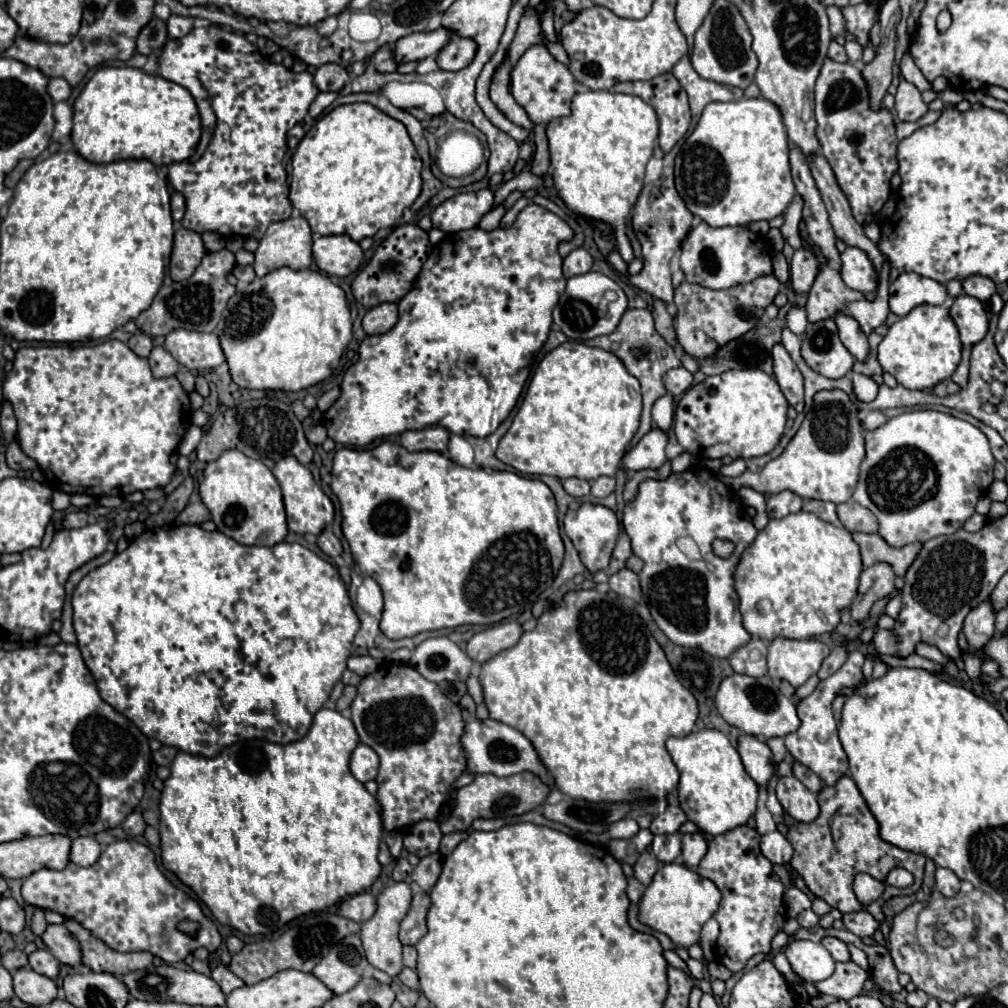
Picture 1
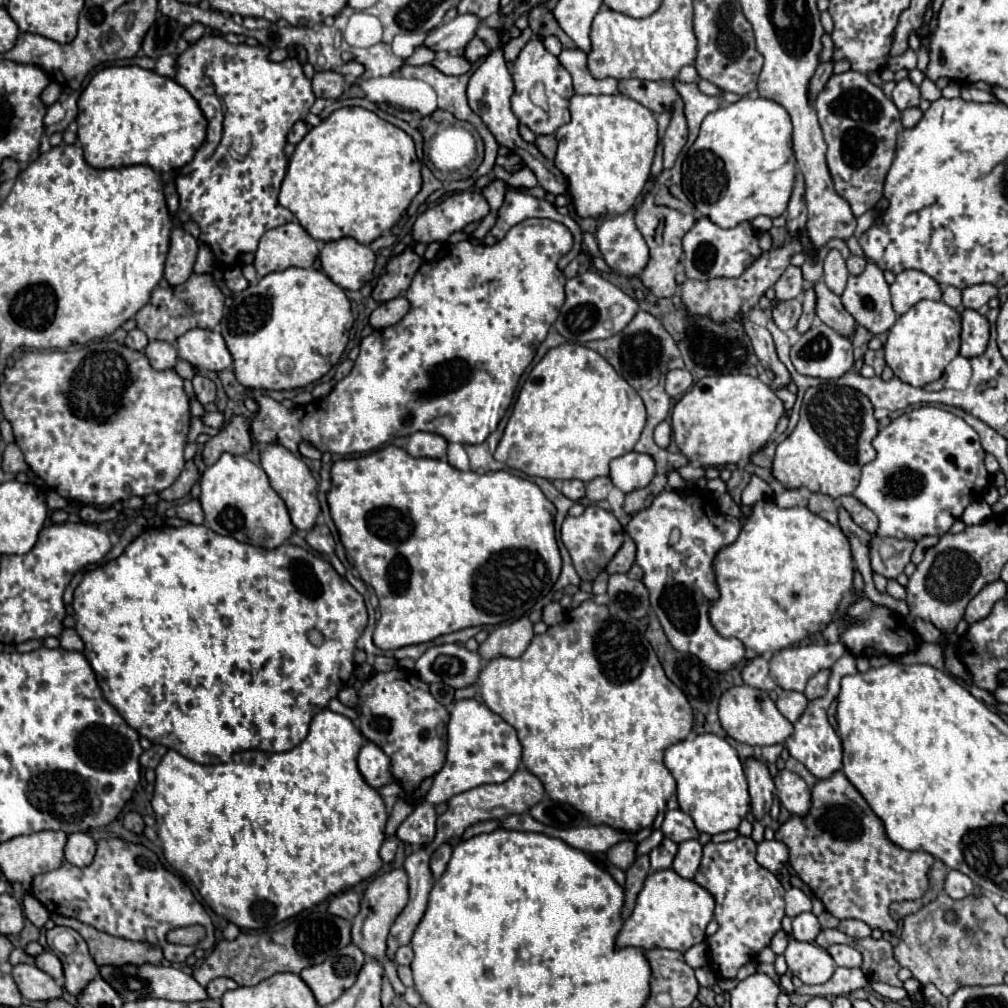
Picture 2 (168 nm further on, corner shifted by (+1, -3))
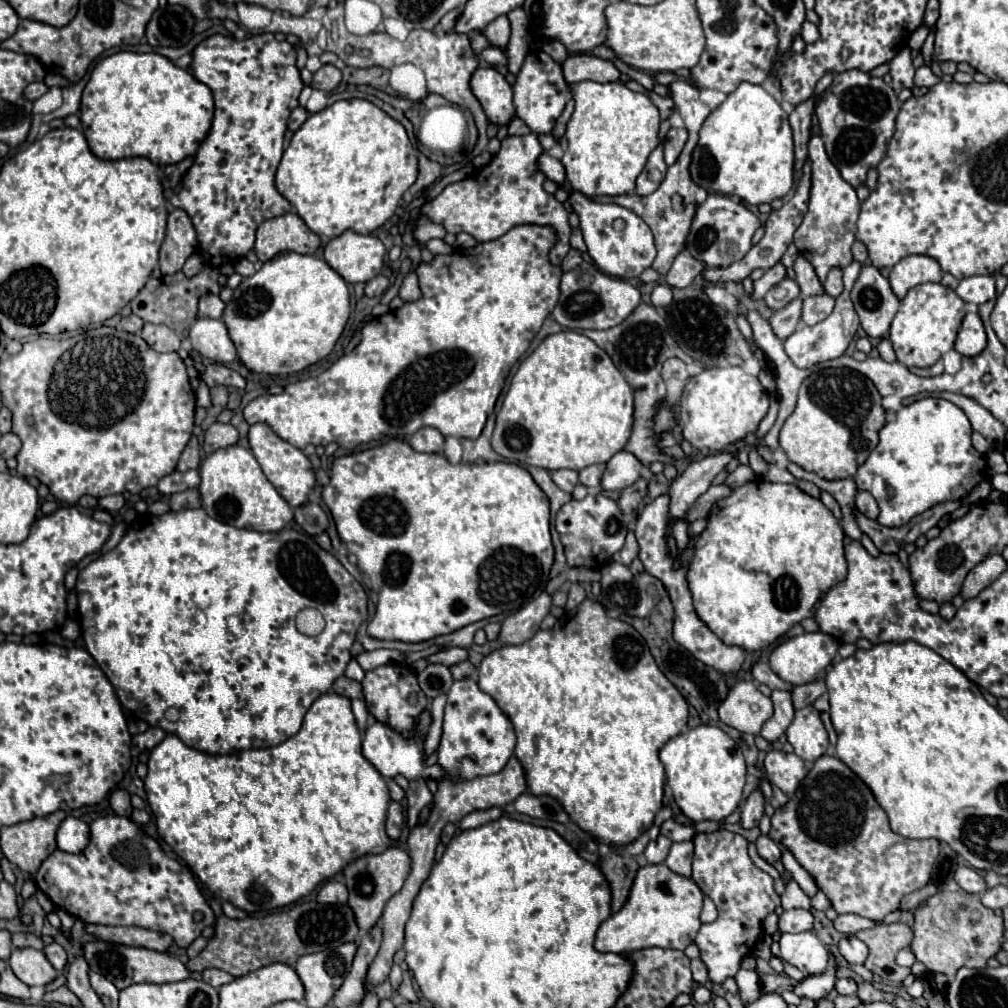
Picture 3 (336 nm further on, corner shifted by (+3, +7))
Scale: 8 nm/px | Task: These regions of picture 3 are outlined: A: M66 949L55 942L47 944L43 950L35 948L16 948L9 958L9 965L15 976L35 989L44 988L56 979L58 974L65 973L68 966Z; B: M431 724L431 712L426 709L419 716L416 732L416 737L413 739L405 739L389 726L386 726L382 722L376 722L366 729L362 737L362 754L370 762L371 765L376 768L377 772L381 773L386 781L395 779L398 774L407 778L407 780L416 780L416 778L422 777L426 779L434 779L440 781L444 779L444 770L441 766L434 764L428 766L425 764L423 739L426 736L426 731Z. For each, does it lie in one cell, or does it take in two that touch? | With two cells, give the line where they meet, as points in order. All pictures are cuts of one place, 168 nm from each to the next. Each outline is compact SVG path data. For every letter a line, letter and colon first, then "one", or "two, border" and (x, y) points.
A: two, border (42, 950), (46, 959), (59, 973)
B: one

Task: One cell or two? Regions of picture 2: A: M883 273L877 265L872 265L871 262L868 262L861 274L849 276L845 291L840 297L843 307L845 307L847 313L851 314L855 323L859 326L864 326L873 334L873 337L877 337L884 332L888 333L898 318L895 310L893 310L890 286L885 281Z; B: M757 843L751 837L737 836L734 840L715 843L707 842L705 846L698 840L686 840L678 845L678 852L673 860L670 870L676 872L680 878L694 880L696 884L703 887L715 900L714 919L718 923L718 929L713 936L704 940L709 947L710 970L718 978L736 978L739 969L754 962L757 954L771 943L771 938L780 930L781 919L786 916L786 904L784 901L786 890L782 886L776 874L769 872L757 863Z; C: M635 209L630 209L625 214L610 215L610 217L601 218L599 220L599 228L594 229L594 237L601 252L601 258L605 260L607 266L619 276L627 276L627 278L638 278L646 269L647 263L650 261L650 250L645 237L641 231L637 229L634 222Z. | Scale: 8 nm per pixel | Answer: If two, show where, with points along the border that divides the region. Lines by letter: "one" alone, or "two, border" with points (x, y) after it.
A: one
B: two, border (702, 846), (701, 858), (693, 877), (694, 879)
C: one

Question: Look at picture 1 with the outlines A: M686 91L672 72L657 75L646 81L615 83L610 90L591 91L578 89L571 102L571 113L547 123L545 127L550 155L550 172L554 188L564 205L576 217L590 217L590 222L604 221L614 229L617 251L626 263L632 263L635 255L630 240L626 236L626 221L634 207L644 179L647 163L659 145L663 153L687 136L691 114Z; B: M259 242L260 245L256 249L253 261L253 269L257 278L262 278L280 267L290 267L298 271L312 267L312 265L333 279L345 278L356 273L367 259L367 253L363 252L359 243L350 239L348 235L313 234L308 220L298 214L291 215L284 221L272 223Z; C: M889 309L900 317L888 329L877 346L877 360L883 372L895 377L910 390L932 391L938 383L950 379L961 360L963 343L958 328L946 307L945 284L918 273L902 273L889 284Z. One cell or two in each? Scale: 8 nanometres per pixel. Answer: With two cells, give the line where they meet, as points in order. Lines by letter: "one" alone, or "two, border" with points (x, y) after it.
A: two, border (608, 90), (635, 94), (653, 109), (658, 122), (658, 137), (656, 139), (658, 144)
B: two, border (313, 234), (311, 255), (314, 264)
C: two, border (932, 305), (918, 304), (900, 318)

